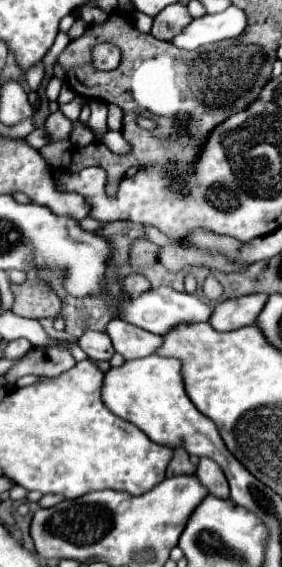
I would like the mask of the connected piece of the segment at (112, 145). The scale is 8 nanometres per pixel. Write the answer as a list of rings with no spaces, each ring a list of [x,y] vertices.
[[[108,131],[108,133],[102,137],[102,143],[104,143],[110,151],[120,153],[120,155],[130,151],[130,145],[126,143],[126,139],[122,137],[122,133],[120,133],[120,131]]]

